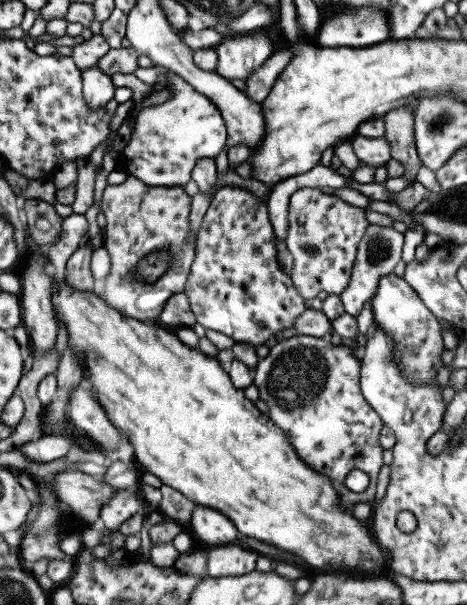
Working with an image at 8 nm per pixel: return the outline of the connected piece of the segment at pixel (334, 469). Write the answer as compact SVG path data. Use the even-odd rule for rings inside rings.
M294 335L277 341L264 359L252 370L258 400L268 407L268 417L288 438L298 458L316 472L332 481L341 506L373 502L376 474L382 462L378 435L382 427L379 416L372 411L359 390L358 357L350 347L333 346L327 338ZM350 470L361 470L368 476L368 487L356 494L344 486Z

